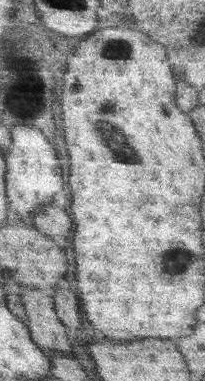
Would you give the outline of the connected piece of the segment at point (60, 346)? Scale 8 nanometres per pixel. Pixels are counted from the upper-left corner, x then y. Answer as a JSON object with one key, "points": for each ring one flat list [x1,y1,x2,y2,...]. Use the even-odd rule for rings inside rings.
{"points":[[21,287,20,293,24,300,30,323,32,339,46,351,63,351,73,358,74,349,67,333,67,327,58,317,53,295,32,288]]}

